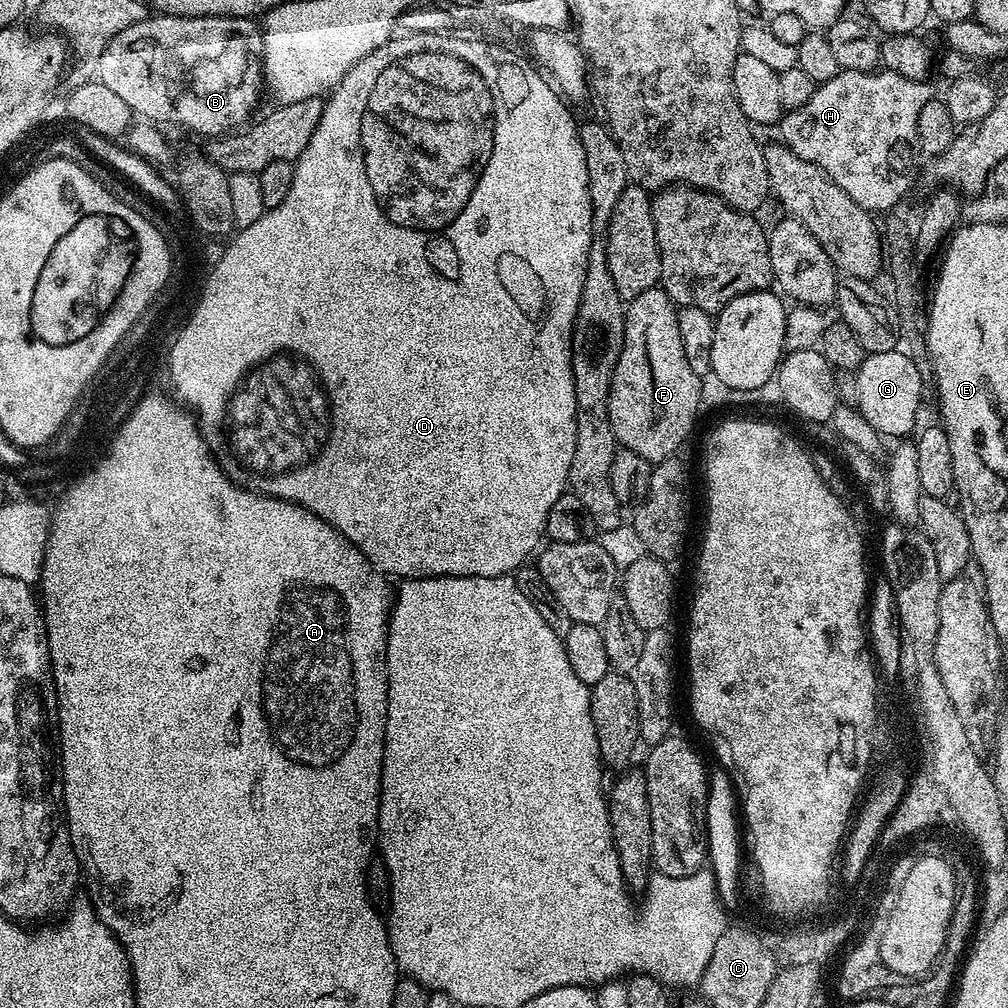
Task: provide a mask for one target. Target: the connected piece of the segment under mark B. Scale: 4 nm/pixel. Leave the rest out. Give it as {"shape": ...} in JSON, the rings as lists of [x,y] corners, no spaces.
{"shape":[[[152,14],[113,38],[94,68],[100,71],[99,83],[114,90],[137,117],[160,126],[177,124],[203,138],[219,138],[243,129],[253,119],[252,111],[260,100],[260,88],[262,92],[265,87],[263,54],[264,34],[255,19]]]}

